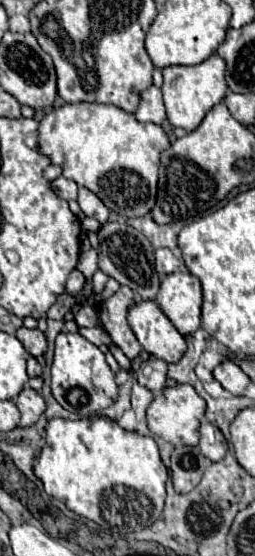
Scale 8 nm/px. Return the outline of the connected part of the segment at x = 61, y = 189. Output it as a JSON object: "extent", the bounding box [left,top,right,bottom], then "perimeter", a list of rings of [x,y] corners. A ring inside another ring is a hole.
{"extent":[53,175,77,201],"perimeter":[[[63,175],[57,177],[53,181],[53,189],[57,191],[59,197],[63,197],[65,201],[71,201],[71,199],[77,199],[77,183],[71,181],[71,179],[65,179]]]}

